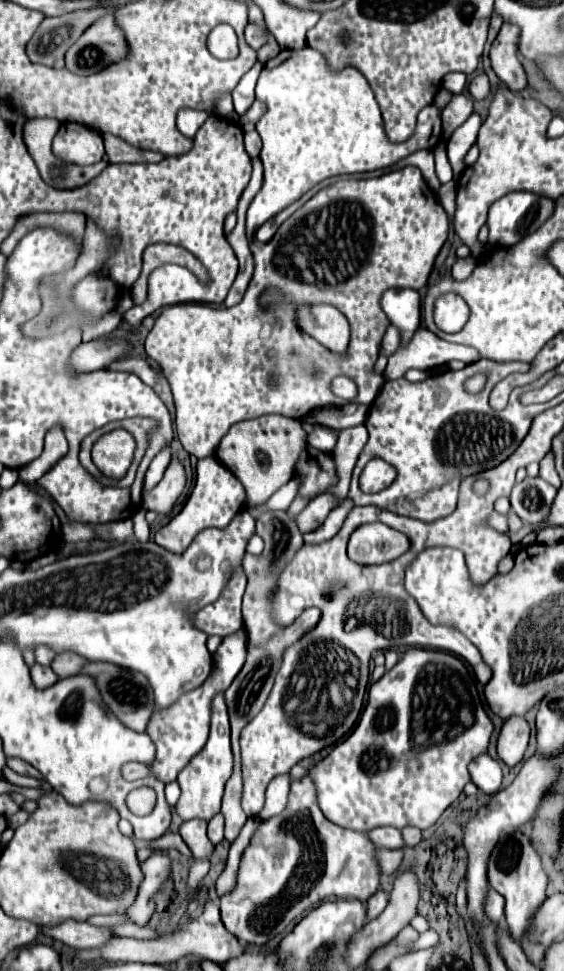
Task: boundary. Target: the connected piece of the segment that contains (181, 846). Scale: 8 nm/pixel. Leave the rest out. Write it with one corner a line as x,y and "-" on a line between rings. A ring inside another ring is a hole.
167,832
158,840
154,840
151,842
152,848
154,850
163,850
166,847
176,847
184,857
188,857
188,859
192,859
192,851
188,849
188,845
184,843
183,839
178,833

